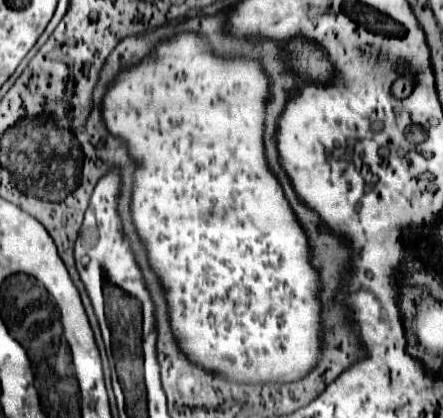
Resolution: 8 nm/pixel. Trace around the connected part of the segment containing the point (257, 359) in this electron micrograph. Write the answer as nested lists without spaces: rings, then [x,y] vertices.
[[[179,34],[179,36],[173,36],[165,42],[159,42],[153,56],[143,60],[139,66],[135,66],[133,70],[129,70],[127,74],[121,72],[115,80],[115,84],[109,88],[107,96],[105,96],[105,104],[103,104],[103,118],[107,122],[107,128],[109,132],[117,134],[117,136],[123,136],[129,146],[131,146],[131,154],[139,160],[139,168],[137,168],[137,174],[135,174],[135,196],[132,196],[131,211],[133,213],[133,220],[136,230],[139,234],[141,241],[145,244],[146,248],[149,248],[149,256],[151,256],[151,264],[155,268],[155,272],[159,274],[163,286],[167,288],[167,298],[169,298],[169,304],[171,304],[171,328],[173,328],[173,334],[179,342],[179,348],[197,364],[205,366],[205,368],[213,368],[215,372],[219,374],[227,374],[227,378],[235,378],[237,382],[291,382],[291,380],[299,380],[303,378],[319,360],[319,328],[321,328],[321,306],[319,306],[319,300],[317,300],[317,276],[309,264],[309,256],[307,256],[307,242],[305,242],[305,236],[303,236],[303,230],[299,226],[299,222],[295,222],[295,216],[293,212],[289,210],[287,206],[287,200],[283,198],[283,192],[281,192],[281,186],[279,182],[273,178],[273,174],[269,172],[267,168],[267,162],[265,162],[265,156],[263,156],[263,114],[265,114],[265,104],[269,100],[269,88],[267,88],[267,78],[263,74],[263,68],[259,62],[249,62],[249,59],[244,57],[228,59],[223,58],[215,54],[208,44],[207,38],[201,36],[201,34]]]

